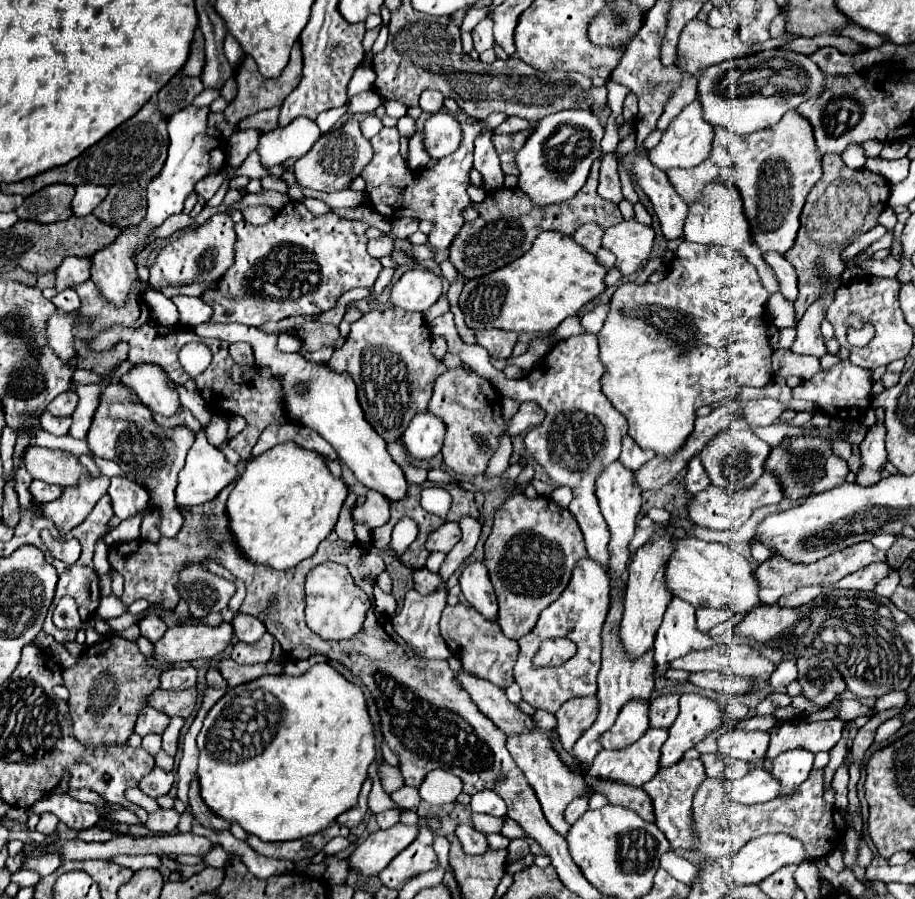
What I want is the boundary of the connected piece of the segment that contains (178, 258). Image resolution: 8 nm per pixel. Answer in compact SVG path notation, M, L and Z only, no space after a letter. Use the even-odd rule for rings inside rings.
M262 189L258 193L247 193L241 200L231 204L227 210L213 214L205 224L185 232L181 238L173 240L159 252L155 264L151 266L151 278L149 278L151 290L161 292L167 286L185 286L185 284L193 284L193 282L217 282L227 272L227 268L233 264L233 258L235 258L237 236L233 230L231 212L241 210L246 206L265 205L273 208L277 213L289 201L287 193L275 190Z

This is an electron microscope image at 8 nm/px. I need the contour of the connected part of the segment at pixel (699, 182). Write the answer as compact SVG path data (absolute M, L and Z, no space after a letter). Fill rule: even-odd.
M789 110L775 126L757 130L747 136L739 136L731 130L725 130L725 126L717 126L713 150L707 160L693 168L667 170L671 184L687 204L701 200L703 188L709 182L735 186L743 200L743 210L749 220L753 242L761 252L777 252L781 256L793 248L799 230L801 208L821 174L821 156L817 154L813 128L795 110Z

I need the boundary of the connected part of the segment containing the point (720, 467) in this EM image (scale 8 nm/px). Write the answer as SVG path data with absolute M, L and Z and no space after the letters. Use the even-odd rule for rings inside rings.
M749 428L747 430L741 430L741 432L735 432L735 430L727 430L719 436L713 438L713 442L709 442L699 458L707 470L707 476L711 480L713 486L727 486L729 490L737 492L745 486L751 486L761 474L763 474L763 466L765 466L765 460L769 458L771 454L771 446L767 442L763 442L761 438L757 438Z

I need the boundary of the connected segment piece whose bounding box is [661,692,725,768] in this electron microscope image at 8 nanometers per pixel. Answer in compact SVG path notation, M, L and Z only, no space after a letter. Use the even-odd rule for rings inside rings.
M695 692L681 694L679 708L681 712L669 728L669 738L661 748L661 768L679 762L689 748L725 722L723 704Z

